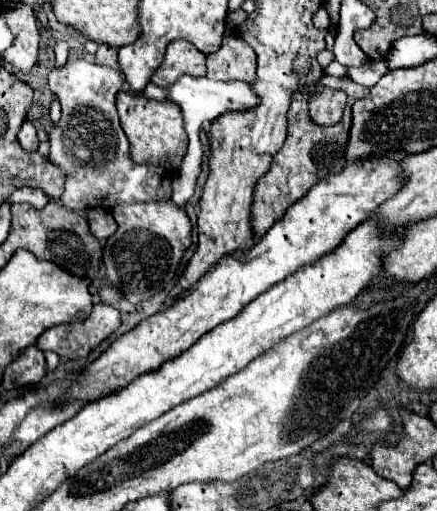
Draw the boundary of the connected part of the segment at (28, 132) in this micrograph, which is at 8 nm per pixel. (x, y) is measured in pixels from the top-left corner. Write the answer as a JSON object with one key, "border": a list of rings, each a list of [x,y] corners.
{"border":[[[25,120],[23,122],[23,126],[21,126],[21,130],[19,130],[19,144],[27,150],[27,152],[33,152],[33,150],[37,150],[37,146],[39,146],[39,140],[37,140],[37,130],[35,130],[35,126],[29,122],[29,120]]]}

